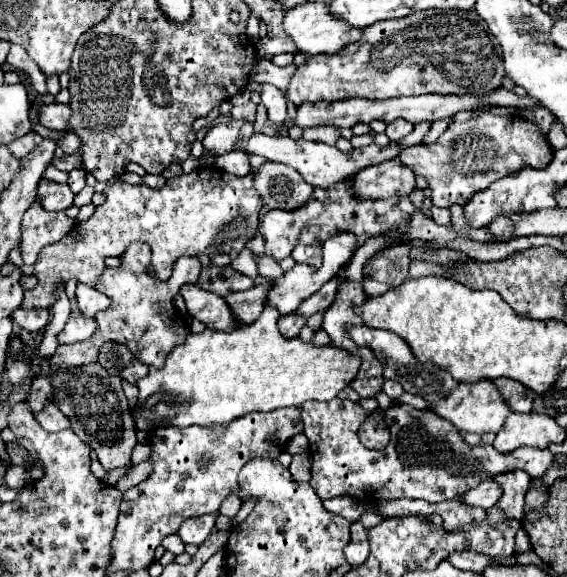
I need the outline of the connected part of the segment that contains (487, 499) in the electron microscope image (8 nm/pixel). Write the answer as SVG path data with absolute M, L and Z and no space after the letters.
M484 481L484 485L478 485L476 489L472 489L472 493L464 493L462 503L490 509L496 505L498 499L500 499L500 487L496 485L496 481Z

